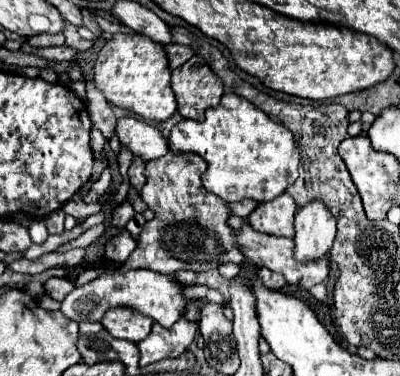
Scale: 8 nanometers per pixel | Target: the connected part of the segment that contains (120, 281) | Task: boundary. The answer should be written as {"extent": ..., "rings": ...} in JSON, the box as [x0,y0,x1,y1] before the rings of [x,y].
{"extent":[61,269,187,327],"rings":[[[133,269],[127,273],[109,271],[83,287],[75,287],[67,295],[67,299],[63,299],[61,311],[77,323],[79,321],[101,321],[101,317],[105,315],[107,309],[121,307],[121,305],[141,311],[143,315],[151,317],[155,323],[159,323],[163,327],[171,327],[175,321],[179,321],[183,317],[187,299],[183,295],[183,287],[175,275],[163,275],[163,273],[155,273],[149,269]]]}

